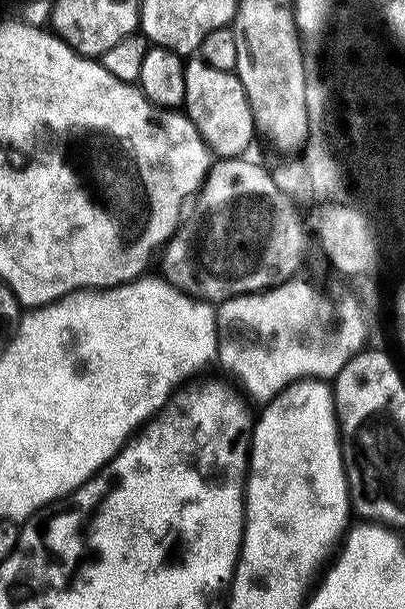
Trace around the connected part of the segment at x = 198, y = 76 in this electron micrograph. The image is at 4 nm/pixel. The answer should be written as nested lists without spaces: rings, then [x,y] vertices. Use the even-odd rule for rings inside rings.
[[[191,57],[185,63],[185,114],[193,126],[199,130],[204,143],[216,156],[239,157],[244,154],[246,147],[250,145],[251,138],[256,138],[255,118],[249,109],[249,101],[245,89],[241,85],[238,75],[208,67],[201,57]]]

